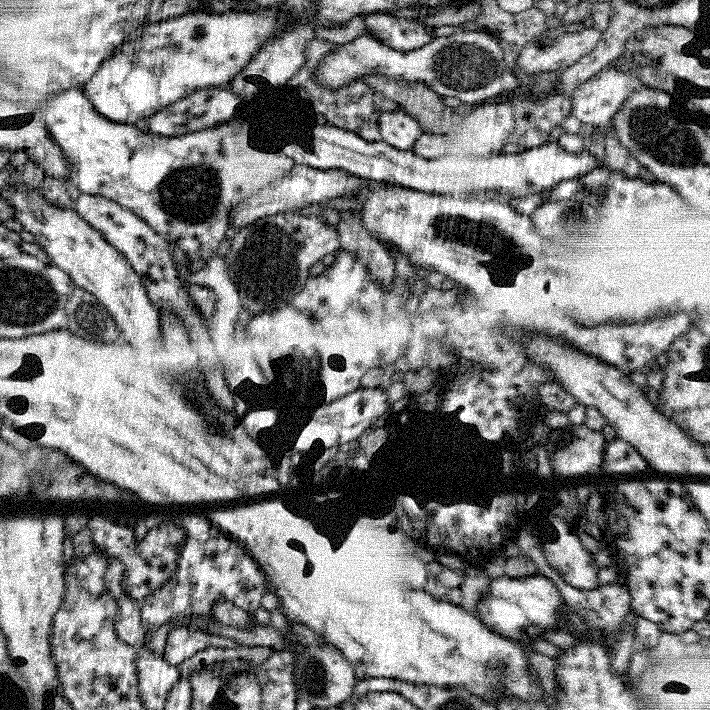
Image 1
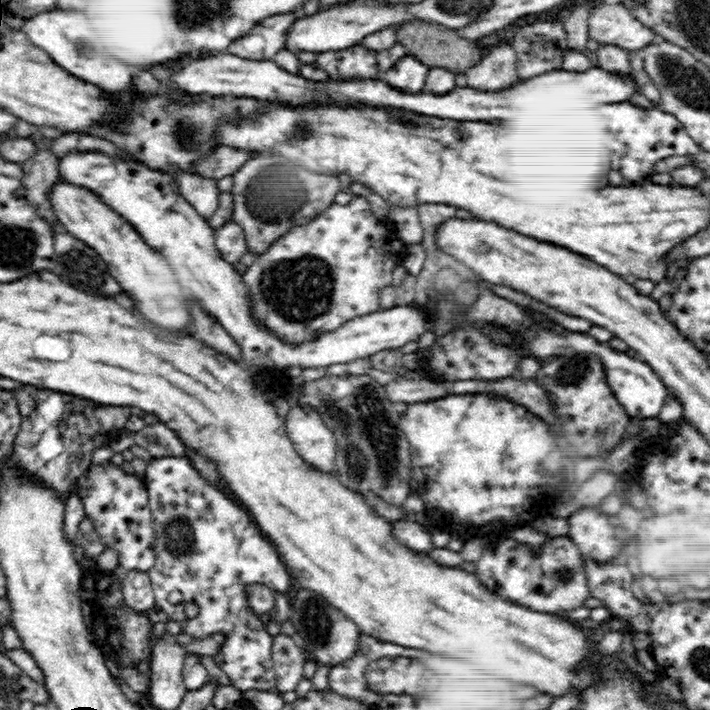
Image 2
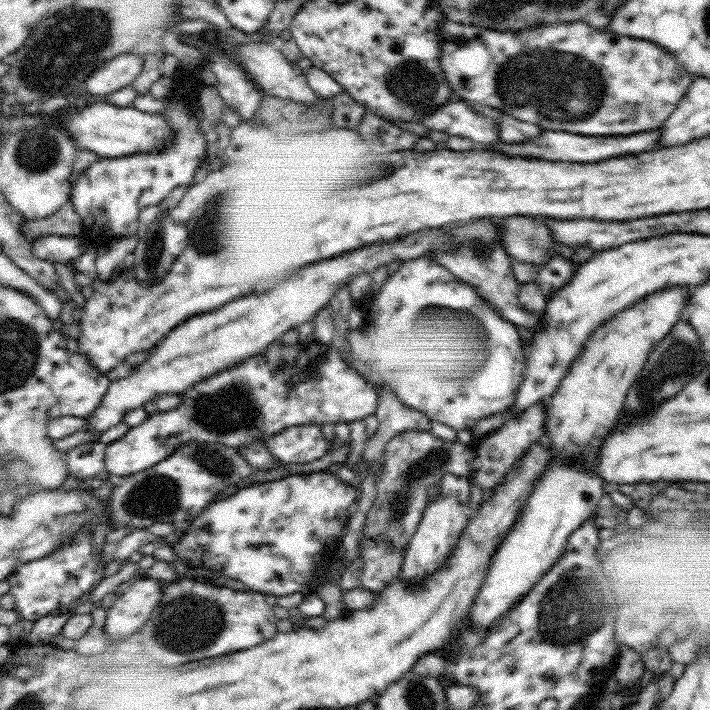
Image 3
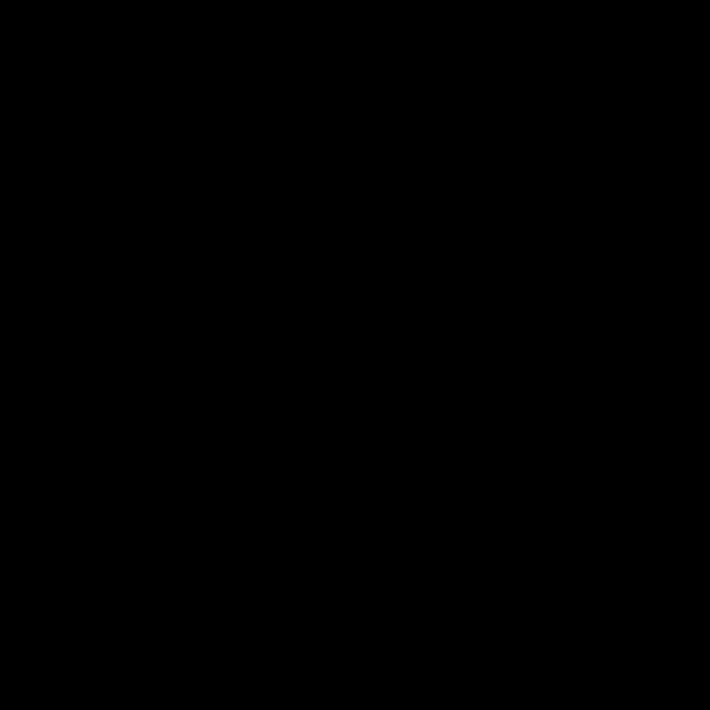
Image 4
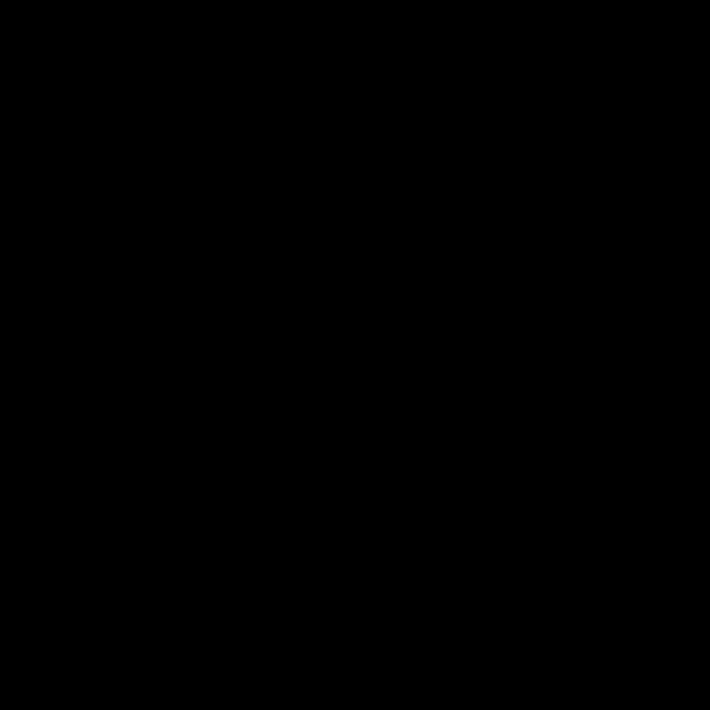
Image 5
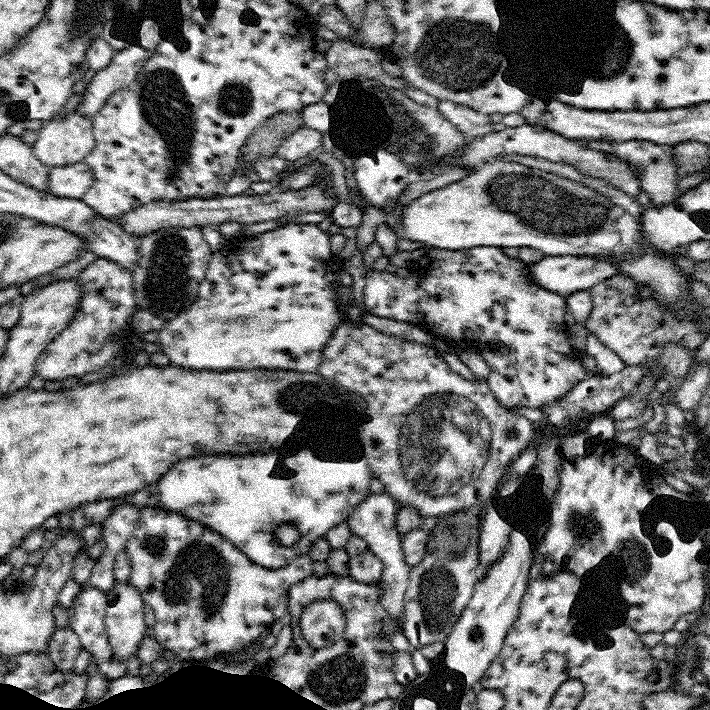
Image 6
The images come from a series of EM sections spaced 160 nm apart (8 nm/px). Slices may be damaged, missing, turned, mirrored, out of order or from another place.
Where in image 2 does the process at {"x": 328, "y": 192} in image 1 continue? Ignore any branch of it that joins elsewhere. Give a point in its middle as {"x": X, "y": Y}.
{"x": 224, "y": 162}

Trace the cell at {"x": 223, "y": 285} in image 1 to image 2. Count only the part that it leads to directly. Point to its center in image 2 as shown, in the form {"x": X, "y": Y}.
{"x": 231, "y": 240}

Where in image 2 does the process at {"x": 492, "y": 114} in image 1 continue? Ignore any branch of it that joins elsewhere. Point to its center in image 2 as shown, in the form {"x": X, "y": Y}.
{"x": 499, "y": 72}

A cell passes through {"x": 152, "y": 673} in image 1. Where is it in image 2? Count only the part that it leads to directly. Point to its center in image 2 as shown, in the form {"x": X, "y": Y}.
{"x": 166, "y": 691}

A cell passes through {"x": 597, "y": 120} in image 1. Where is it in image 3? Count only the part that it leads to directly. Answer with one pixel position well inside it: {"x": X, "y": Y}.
{"x": 124, "y": 69}

